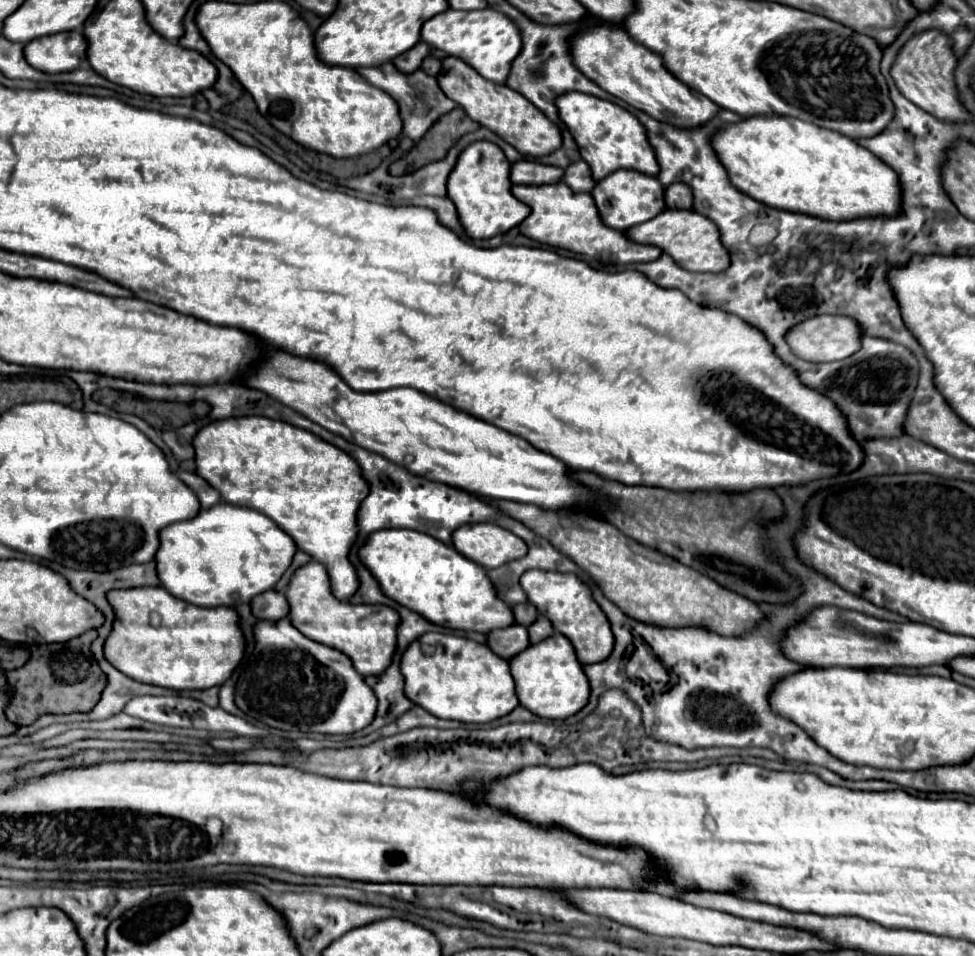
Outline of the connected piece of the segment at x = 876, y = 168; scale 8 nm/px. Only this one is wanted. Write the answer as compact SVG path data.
M753 116L739 124L725 126L717 132L713 148L727 168L735 188L749 194L757 202L773 208L811 214L823 220L855 220L869 216L895 216L901 210L901 182L891 166L873 152L839 132L819 128L815 124L787 116Z

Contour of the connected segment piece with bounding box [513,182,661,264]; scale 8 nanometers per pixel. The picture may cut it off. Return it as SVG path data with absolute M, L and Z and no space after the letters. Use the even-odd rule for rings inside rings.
M565 182L547 186L513 186L513 196L531 208L531 214L519 224L519 232L541 244L565 248L575 254L599 260L603 264L635 264L651 262L661 256L661 250L651 244L637 244L623 232L603 224L591 194L577 194Z

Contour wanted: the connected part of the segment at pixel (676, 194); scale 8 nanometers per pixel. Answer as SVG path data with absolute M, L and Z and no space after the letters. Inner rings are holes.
M677 182L665 190L667 208L691 208L693 206L693 192L685 184Z

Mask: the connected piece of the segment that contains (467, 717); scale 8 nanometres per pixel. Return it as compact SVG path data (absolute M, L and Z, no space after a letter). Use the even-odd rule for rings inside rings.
M429 632L421 636L403 652L401 672L405 676L407 698L423 706L437 718L467 724L487 724L519 706L509 662L491 652L487 644L479 644L463 636L439 632ZM423 644L435 648L433 656L425 656L421 652Z

